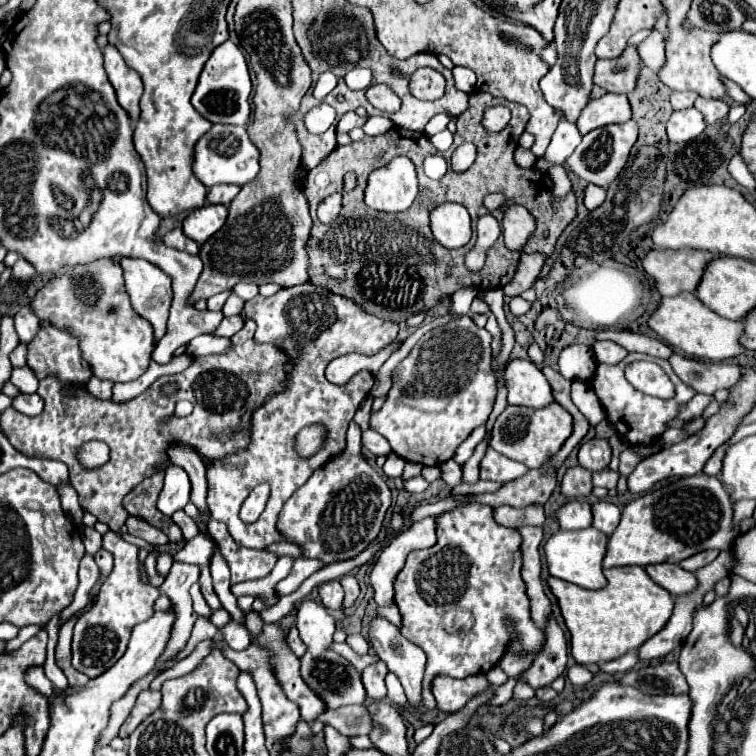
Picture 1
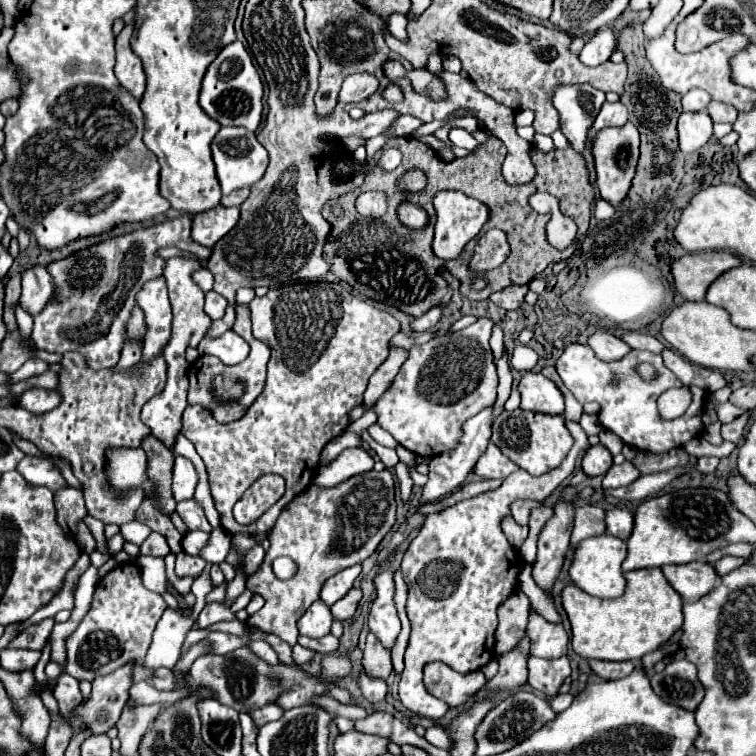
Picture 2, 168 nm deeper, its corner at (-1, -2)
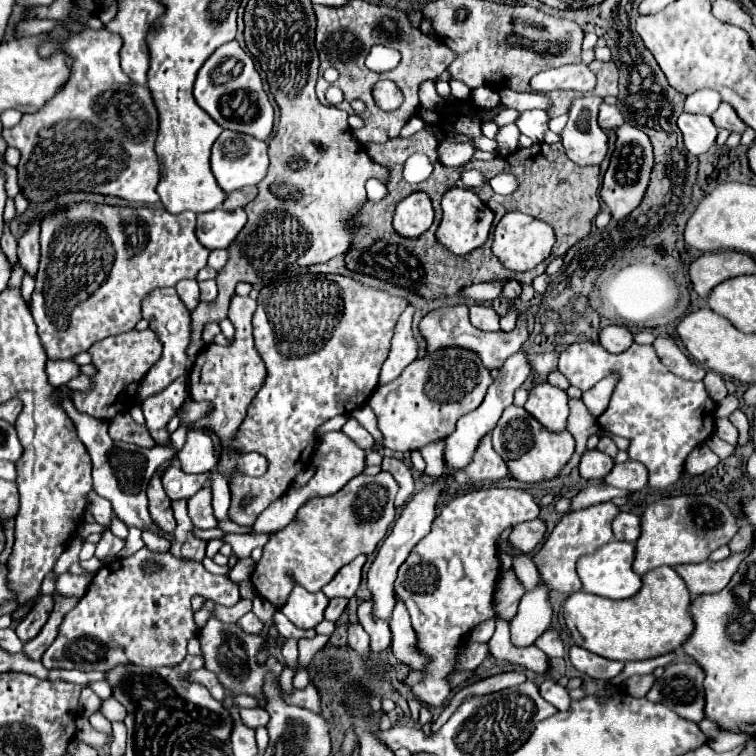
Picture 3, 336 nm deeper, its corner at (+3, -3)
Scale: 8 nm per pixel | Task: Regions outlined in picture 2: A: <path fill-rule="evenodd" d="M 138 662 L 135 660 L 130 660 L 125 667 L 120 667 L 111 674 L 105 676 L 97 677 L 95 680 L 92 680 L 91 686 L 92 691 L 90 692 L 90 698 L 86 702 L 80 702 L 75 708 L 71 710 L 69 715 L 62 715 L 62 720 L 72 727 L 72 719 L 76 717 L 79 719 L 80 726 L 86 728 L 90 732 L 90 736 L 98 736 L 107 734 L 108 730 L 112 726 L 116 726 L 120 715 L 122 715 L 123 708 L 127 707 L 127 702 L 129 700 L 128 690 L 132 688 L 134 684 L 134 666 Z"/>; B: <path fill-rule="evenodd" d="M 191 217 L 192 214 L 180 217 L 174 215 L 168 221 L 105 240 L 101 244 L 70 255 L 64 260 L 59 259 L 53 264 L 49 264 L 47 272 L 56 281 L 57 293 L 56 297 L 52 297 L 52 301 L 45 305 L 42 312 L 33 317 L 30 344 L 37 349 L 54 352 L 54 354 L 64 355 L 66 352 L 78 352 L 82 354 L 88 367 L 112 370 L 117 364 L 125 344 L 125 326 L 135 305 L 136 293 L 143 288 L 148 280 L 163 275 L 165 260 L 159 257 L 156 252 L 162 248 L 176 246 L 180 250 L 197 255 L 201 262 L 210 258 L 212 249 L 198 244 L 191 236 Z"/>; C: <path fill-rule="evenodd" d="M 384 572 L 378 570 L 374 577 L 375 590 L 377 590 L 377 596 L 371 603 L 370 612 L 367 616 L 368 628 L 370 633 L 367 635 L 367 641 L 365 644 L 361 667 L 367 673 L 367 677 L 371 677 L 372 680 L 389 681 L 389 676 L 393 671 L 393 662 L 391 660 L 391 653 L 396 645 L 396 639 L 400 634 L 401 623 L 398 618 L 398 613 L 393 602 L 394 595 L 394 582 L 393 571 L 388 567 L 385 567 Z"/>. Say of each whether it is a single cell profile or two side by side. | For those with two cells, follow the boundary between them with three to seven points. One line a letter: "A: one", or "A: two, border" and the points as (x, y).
A: one
B: one
C: two, border (370, 633), (385, 649), (391, 652)

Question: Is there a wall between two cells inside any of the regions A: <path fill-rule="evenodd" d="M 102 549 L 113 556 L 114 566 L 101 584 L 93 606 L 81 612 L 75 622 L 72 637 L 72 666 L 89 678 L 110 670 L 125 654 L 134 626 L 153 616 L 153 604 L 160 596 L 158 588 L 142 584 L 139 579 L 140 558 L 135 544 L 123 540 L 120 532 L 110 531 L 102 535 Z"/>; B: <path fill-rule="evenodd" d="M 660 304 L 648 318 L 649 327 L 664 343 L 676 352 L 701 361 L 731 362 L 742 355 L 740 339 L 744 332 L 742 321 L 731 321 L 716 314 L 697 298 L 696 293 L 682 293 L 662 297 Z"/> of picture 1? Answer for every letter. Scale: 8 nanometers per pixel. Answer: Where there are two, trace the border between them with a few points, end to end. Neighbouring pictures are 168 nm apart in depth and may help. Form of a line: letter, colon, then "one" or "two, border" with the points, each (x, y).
A: one
B: one

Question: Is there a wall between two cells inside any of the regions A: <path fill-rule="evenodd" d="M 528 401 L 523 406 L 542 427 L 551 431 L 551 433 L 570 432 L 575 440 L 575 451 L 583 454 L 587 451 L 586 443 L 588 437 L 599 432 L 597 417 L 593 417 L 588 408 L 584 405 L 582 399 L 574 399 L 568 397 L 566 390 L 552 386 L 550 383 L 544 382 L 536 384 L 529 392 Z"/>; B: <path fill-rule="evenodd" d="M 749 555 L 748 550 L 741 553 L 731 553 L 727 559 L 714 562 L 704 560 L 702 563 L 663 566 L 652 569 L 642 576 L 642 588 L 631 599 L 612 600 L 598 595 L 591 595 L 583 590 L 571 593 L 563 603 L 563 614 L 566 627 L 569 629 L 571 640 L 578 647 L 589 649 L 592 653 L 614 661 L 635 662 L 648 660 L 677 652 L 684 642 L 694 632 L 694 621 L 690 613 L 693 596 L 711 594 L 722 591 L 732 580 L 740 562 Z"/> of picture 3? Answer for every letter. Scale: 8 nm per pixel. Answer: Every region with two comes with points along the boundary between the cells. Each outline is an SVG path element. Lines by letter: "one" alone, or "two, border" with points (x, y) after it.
A: two, border (569, 399), (569, 413), (566, 422), (567, 430)
B: two, border (673, 566), (673, 569), (683, 580), (692, 596)

